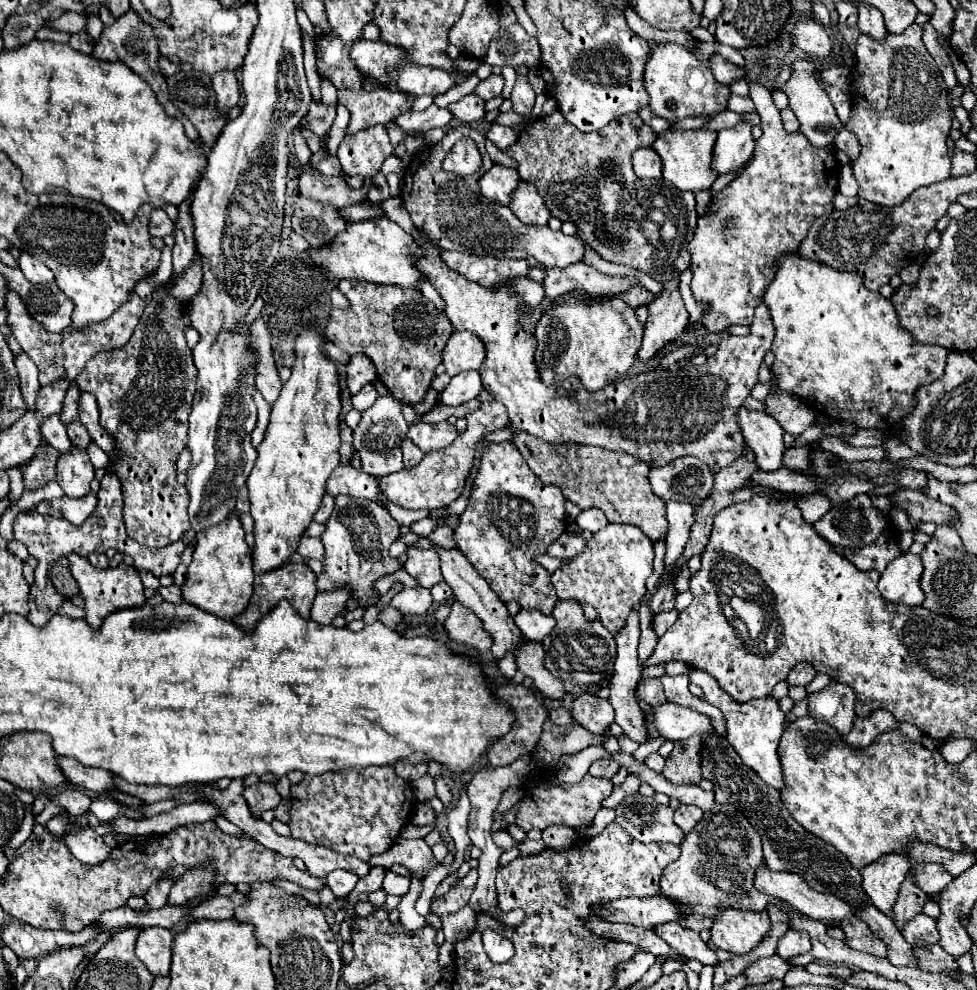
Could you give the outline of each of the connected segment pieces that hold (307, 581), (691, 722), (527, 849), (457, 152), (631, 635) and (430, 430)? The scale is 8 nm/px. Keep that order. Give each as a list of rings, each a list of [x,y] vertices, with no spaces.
[[[288,562],[288,564],[284,564],[284,566],[276,568],[276,570],[270,570],[270,572],[262,574],[262,576],[256,576],[254,594],[252,594],[252,598],[250,598],[248,608],[246,608],[240,616],[236,616],[232,622],[234,622],[238,628],[242,628],[244,632],[252,632],[252,630],[256,628],[258,620],[260,620],[264,614],[268,614],[282,598],[288,600],[288,602],[294,606],[294,610],[296,610],[304,620],[310,620],[310,608],[312,608],[314,596],[316,596],[316,574],[314,574],[306,564],[296,564],[296,562],[292,564],[292,562]]]
[[[672,702],[654,708],[654,724],[658,732],[668,740],[684,740],[694,734],[704,734],[712,730],[710,716]]]
[[[526,840],[526,842],[520,842],[516,848],[520,850],[520,856],[532,856],[532,854],[538,854],[544,850],[544,842],[542,840],[538,840],[538,842]]]
[[[462,138],[444,160],[444,170],[458,176],[470,176],[482,166],[480,152],[470,138]]]
[[[634,610],[628,618],[626,628],[616,636],[616,646],[618,646],[618,656],[616,656],[616,664],[614,664],[614,676],[610,680],[610,704],[616,710],[616,724],[624,730],[624,734],[632,740],[636,740],[638,744],[644,744],[648,740],[648,730],[644,724],[644,712],[638,706],[638,698],[636,698],[636,684],[638,678],[642,674],[642,666],[636,654],[638,648],[638,638],[640,638],[640,626],[638,626],[638,612]]]
[[[440,422],[440,424],[412,424],[408,430],[408,438],[422,450],[442,450],[454,442],[458,432],[454,430],[454,424]]]

